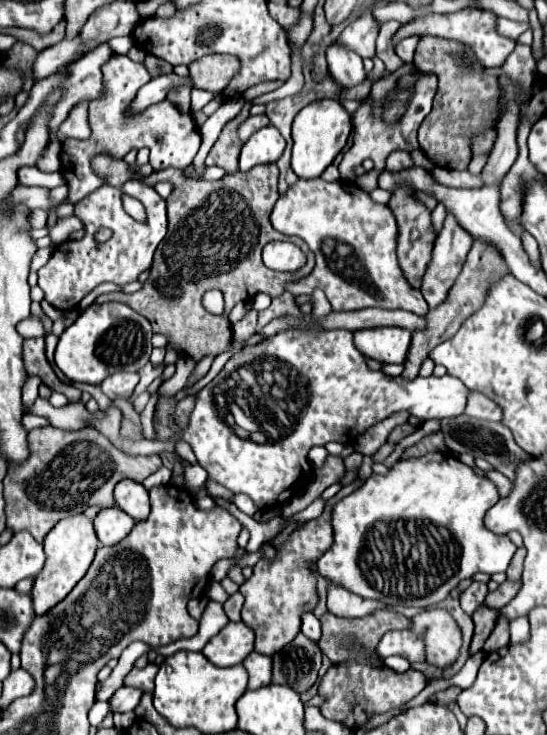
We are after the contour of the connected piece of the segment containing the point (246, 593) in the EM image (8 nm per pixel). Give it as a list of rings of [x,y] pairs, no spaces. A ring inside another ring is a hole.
[[[355,481],[343,487],[333,499],[325,503],[323,513],[305,523],[301,529],[295,529],[287,541],[277,549],[273,559],[261,559],[253,567],[253,575],[241,585],[241,593],[245,597],[243,603],[243,623],[255,631],[255,651],[261,655],[275,655],[285,645],[289,645],[297,633],[301,631],[301,617],[315,609],[317,595],[317,579],[313,575],[311,563],[317,561],[331,545],[333,545],[333,527],[331,527],[331,509],[345,495],[353,493],[361,483]]]

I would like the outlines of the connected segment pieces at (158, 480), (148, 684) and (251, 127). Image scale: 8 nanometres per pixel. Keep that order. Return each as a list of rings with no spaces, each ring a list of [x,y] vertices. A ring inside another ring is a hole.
[[[161,467],[157,473],[153,473],[151,477],[145,479],[145,487],[151,489],[153,485],[165,485],[165,483],[169,483],[169,479],[171,479],[171,471],[167,467]]]
[[[149,663],[145,669],[131,669],[129,675],[125,677],[125,683],[127,685],[133,685],[133,687],[139,687],[139,689],[143,689],[147,693],[151,693],[153,691],[153,679],[157,675],[157,669],[159,667],[153,665],[153,663]]]
[[[251,115],[251,117],[241,125],[241,129],[239,129],[241,141],[247,141],[253,133],[257,133],[259,129],[263,129],[265,125],[269,125],[267,115]]]

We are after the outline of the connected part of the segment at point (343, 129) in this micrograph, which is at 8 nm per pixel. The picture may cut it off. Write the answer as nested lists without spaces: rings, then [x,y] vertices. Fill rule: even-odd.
[[[321,99],[303,107],[293,121],[293,157],[291,169],[301,179],[319,177],[341,153],[351,133],[351,117],[337,99]]]

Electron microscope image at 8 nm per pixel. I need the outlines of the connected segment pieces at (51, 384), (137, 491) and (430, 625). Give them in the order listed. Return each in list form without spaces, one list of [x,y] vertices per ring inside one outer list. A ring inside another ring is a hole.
[[[43,337],[27,339],[23,343],[23,363],[25,363],[25,371],[29,375],[37,375],[51,391],[63,393],[69,399],[69,403],[77,403],[81,399],[79,389],[59,381],[57,375],[53,373],[51,365],[47,363],[47,357],[45,357],[45,341],[43,341]]]
[[[121,479],[115,485],[115,503],[119,509],[123,509],[135,521],[141,521],[149,515],[147,489],[133,479]]]
[[[427,609],[425,613],[415,615],[411,629],[423,637],[429,665],[447,669],[457,661],[461,629],[445,609]]]

